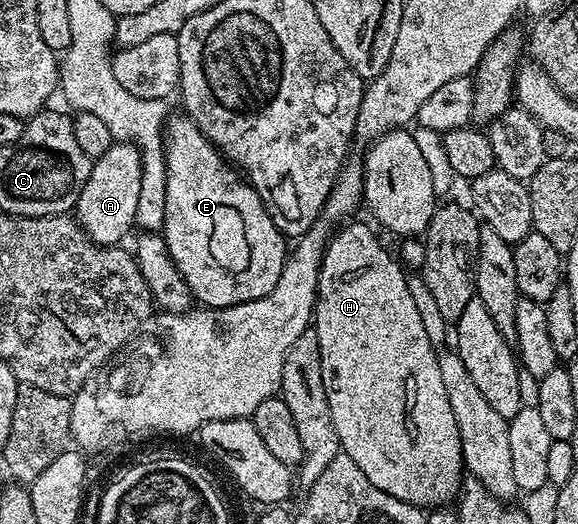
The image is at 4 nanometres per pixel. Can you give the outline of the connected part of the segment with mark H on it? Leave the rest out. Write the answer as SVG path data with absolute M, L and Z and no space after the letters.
M350 225L339 228L330 238L326 253L322 256L322 266L318 272L318 304L314 307L312 332L318 340L318 350L322 356L322 378L332 411L334 426L338 431L340 449L345 456L354 460L356 467L376 483L376 487L391 493L396 499L419 507L446 507L459 496L464 485L464 462L462 460L462 436L458 430L458 417L454 414L452 393L446 390L446 377L442 374L442 365L438 362L436 347L430 342L424 319L418 310L416 299L410 290L411 282L406 281L407 270L393 252L382 246L382 241L366 225Z

